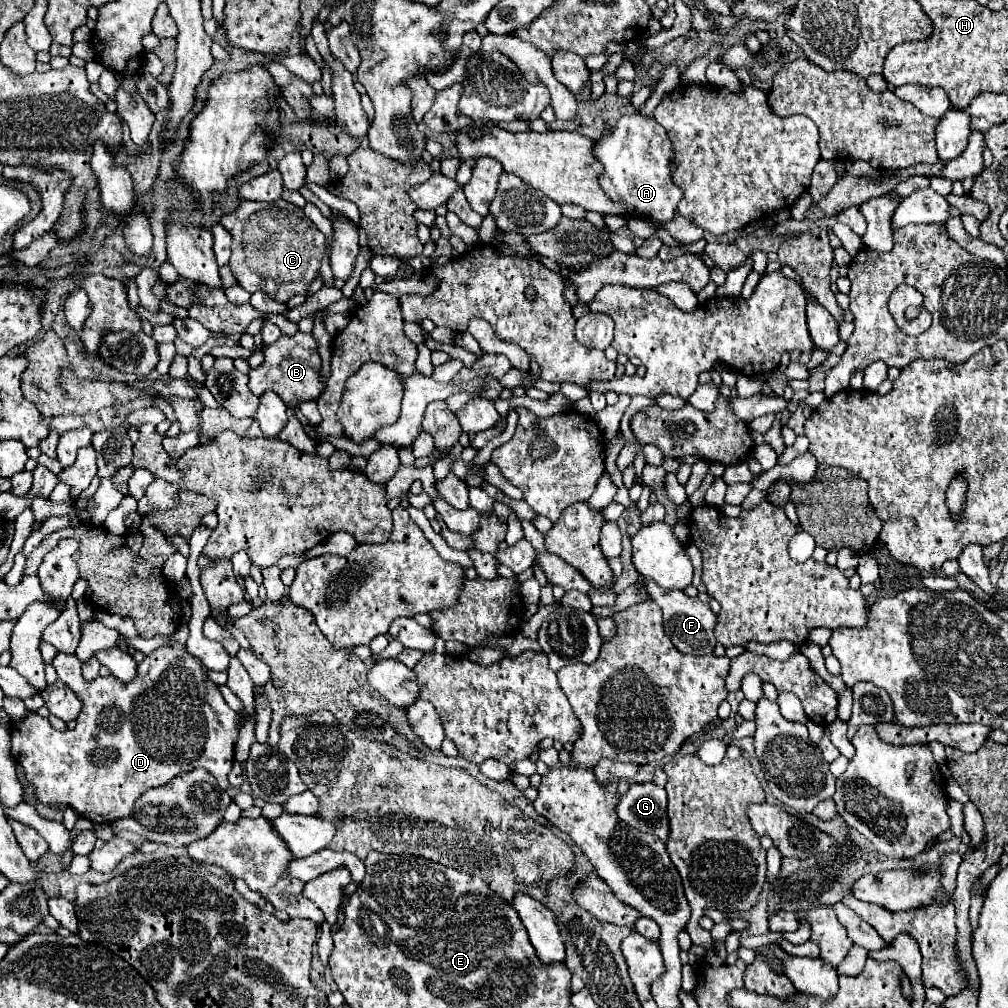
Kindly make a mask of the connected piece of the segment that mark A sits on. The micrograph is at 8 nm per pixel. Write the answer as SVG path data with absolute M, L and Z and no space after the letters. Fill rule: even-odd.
M642 111L620 117L616 125L606 129L606 133L594 143L592 155L604 165L604 173L598 177L602 191L614 203L630 207L626 215L638 215L658 223L674 219L676 207L682 199L682 189L672 181L676 169L674 147L666 129L660 127L654 117L648 117Z

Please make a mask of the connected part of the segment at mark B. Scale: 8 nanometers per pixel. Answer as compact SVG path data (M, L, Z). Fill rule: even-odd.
M296 333L294 337L286 337L282 335L276 343L268 345L264 351L264 365L260 365L258 369L250 369L248 377L248 387L252 389L252 393L262 395L264 391L274 391L282 397L282 401L286 405L298 405L302 401L314 401L320 397L320 393L324 391L324 383L320 383L320 357L316 353L316 341L312 339L312 335L308 333Z

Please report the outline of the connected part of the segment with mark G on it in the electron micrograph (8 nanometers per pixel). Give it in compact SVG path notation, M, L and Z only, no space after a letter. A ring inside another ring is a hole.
M634 783L616 807L618 817L642 833L656 835L666 841L668 815L666 791L654 783Z

